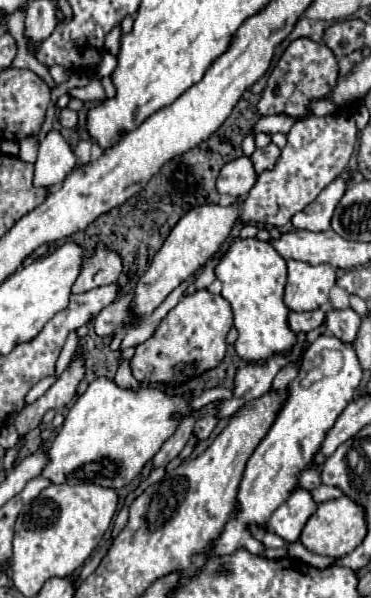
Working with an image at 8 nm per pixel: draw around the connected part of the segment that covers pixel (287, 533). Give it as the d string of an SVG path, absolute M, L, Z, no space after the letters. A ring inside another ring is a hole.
M298 490L272 512L266 530L278 534L284 540L296 542L306 520L314 514L314 510L316 502L312 500L312 494L308 490Z

